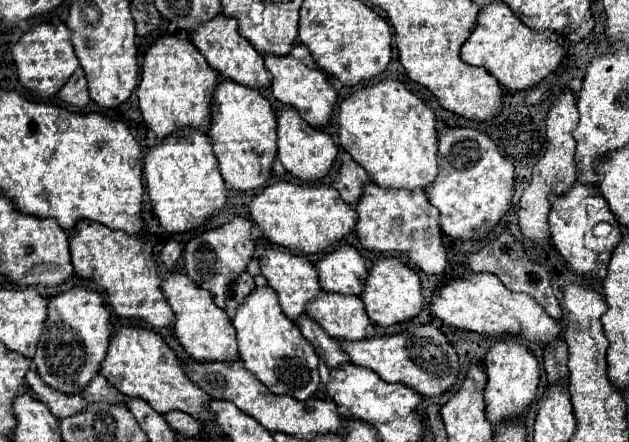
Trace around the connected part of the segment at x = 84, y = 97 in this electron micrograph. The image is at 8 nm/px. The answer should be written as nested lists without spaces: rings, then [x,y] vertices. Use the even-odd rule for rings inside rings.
[[[75,69],[75,73],[67,79],[67,83],[61,87],[59,91],[59,97],[61,101],[69,103],[69,105],[75,105],[79,109],[83,109],[87,103],[89,103],[89,91],[87,91],[87,79],[85,79],[85,73],[79,69]]]

